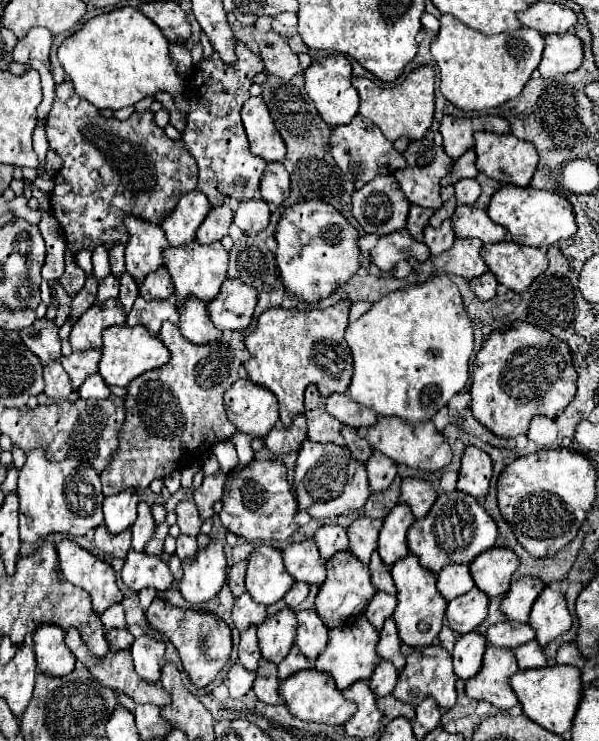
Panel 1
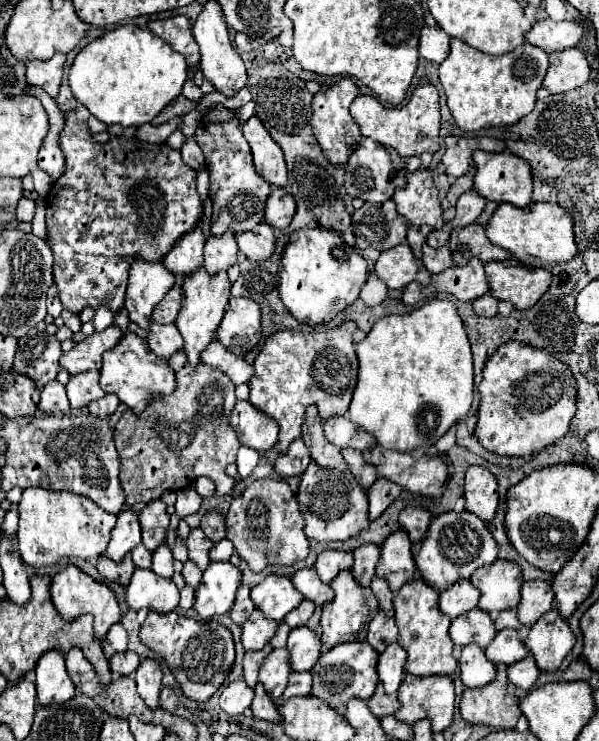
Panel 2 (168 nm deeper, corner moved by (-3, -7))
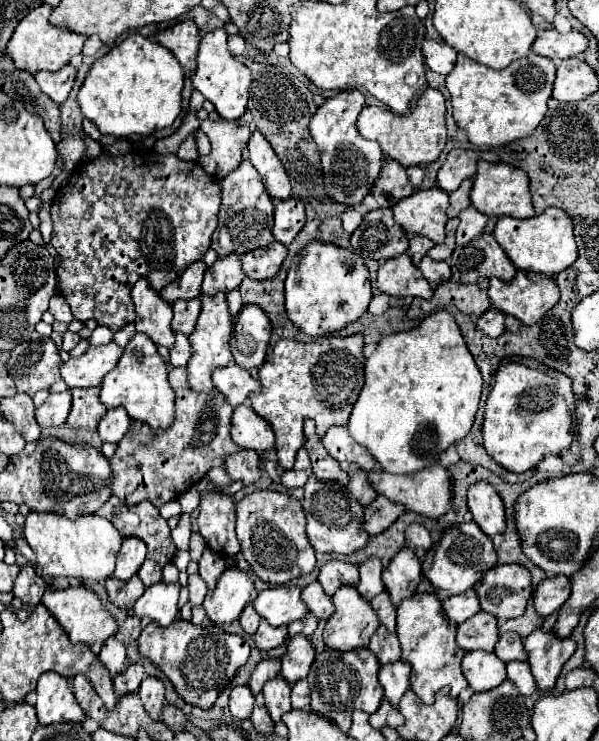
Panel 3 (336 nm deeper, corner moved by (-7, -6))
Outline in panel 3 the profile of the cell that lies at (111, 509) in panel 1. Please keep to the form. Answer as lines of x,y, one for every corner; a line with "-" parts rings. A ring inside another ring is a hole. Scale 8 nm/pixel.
123,538
121,550
117,554
115,576
119,580
127,582
143,564
145,554
147,554
147,546
143,546
143,542
139,542
139,538

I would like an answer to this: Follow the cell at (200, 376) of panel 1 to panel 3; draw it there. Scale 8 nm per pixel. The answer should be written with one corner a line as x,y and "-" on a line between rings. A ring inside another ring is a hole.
183,366
171,368
168,377
171,386
177,388
175,422
167,430
151,430
145,422
131,420
127,434
109,460
113,470
113,494
127,506
149,500
159,508
193,488
213,466
223,466
227,456
243,450
235,446
229,436
233,408
217,388
209,394
193,394
195,390
189,390
187,370

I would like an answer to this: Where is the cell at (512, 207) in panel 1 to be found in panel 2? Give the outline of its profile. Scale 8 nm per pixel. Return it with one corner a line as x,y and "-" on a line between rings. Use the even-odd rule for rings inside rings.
501,203
489,219
485,233
491,243
509,251
525,267
551,269
555,263
571,261
577,255
577,245
573,239
573,219
563,207
555,203
531,203
525,209

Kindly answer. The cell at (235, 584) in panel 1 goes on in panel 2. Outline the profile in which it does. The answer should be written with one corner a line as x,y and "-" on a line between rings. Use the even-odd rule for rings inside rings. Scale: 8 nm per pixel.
241,585
239,591
237,591
235,607
233,607
233,611
231,611
229,615
231,615
231,619
241,627
241,625
247,621
247,617
251,615
253,609
255,609
255,603
253,603
251,597
249,597
249,587
247,587
247,585

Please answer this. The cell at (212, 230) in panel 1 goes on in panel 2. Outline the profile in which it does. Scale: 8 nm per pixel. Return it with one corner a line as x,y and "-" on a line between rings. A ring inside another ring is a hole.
231,231
223,237
211,235
209,241
205,243
205,265
203,265
203,269
209,275
215,275
219,271
227,271
235,263
237,263
235,235
231,235

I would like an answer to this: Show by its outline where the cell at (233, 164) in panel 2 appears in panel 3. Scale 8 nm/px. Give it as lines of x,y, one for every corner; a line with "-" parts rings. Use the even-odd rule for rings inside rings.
241,160
241,164
223,178
221,188
223,188
223,202
217,224
217,244
213,244
213,250
219,256
227,256
231,252
243,254
255,248
269,246
275,240
271,234
273,198
267,194
267,190
263,190
263,184
259,182
259,174
255,174
251,162

